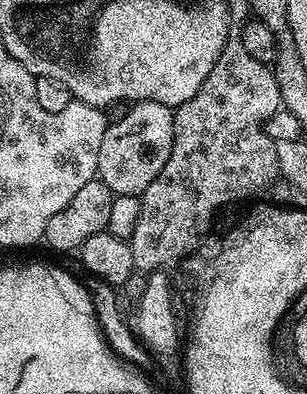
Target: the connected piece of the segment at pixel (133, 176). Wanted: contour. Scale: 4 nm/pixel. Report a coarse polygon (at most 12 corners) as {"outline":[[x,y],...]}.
{"outline":[[133,104],[107,126],[97,176],[140,197],[164,169],[173,108]]}

